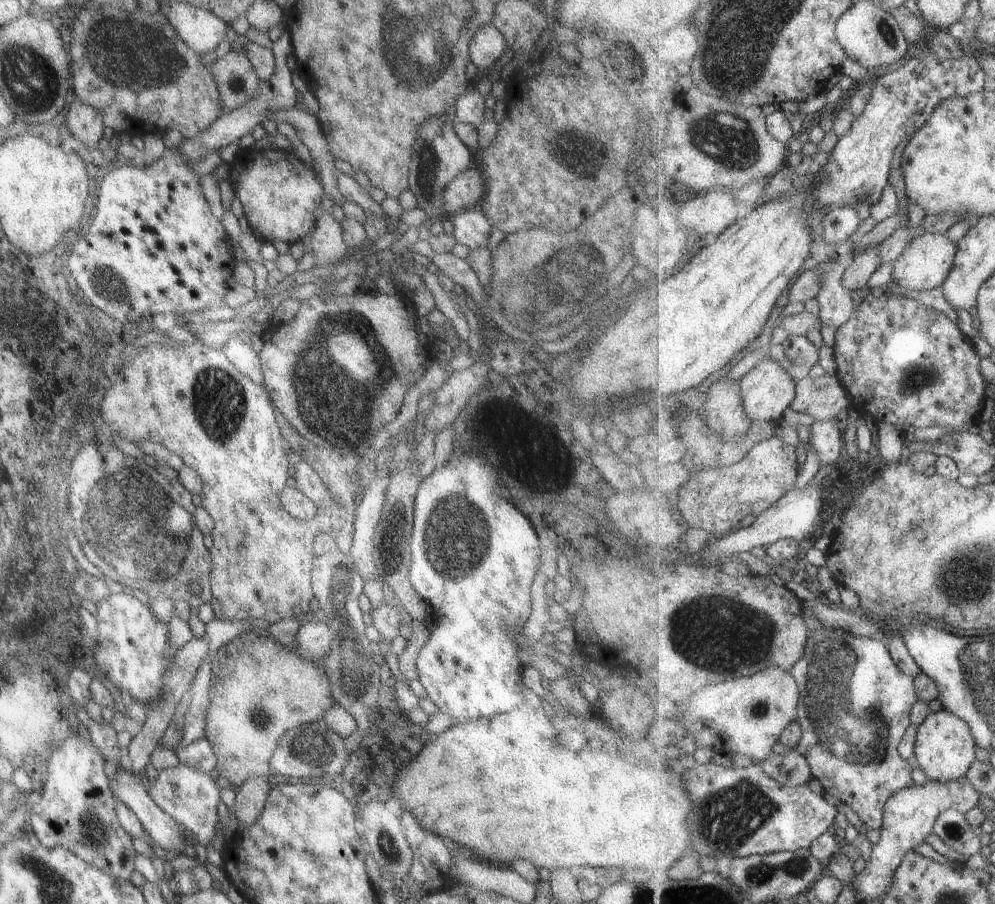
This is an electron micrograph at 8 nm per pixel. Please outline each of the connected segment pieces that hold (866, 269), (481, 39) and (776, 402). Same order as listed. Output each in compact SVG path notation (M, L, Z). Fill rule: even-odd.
M880 245L870 248L863 253L857 252L853 262L848 266L842 278L842 285L849 292L858 292L865 288L865 284L871 280L873 272L880 266Z
M480 26L469 39L468 59L481 73L505 52L505 40L493 26Z
M762 358L759 364L750 370L740 382L742 403L748 419L753 422L780 421L783 412L792 406L796 397L797 384L789 378L789 374L770 358Z

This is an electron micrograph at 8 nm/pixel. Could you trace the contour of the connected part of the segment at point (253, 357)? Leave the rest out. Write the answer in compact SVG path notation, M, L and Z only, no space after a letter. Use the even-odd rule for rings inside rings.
M231 334L221 351L243 376L255 381L255 384L258 384L265 391L258 355L251 350L249 344L243 344L238 336Z

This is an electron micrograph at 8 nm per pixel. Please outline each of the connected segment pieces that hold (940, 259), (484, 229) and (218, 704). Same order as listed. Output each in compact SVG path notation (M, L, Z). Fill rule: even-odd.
M924 233L923 236L912 240L903 254L894 262L894 281L907 290L931 290L938 288L946 281L954 267L959 252L958 243L951 242L945 234Z
M479 208L461 209L446 218L451 222L451 236L457 244L465 244L469 250L486 246L490 224Z
M243 633L237 636L237 638L226 642L216 649L215 654L210 660L210 666L212 678L209 686L209 704L205 712L205 732L203 732L203 737L207 739L216 758L214 767L218 770L218 773L215 776L223 776L235 790L251 775L267 774L269 770L268 758L273 754L273 751L278 746L281 735L285 734L286 730L321 719L325 711L336 703L330 694L330 686L322 668L321 660L319 660L319 662L311 662L310 660L299 658L288 646L274 643L271 639L263 635L255 636L251 633Z

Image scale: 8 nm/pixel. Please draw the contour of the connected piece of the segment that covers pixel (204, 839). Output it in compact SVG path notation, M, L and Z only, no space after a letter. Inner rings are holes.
M177 763L171 768L158 770L157 778L149 782L147 788L150 799L169 818L175 821L181 832L191 832L193 838L204 848L209 848L216 825L215 806L218 803L219 789L215 786L214 776Z

